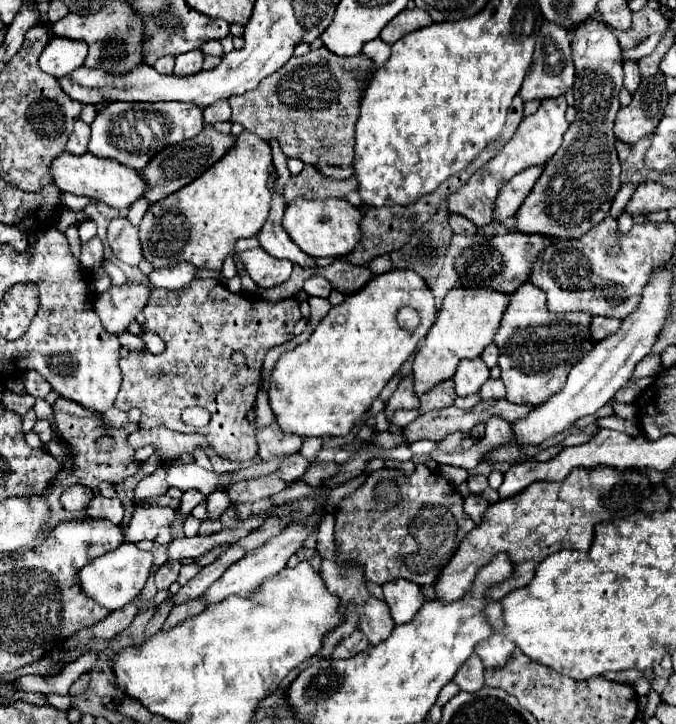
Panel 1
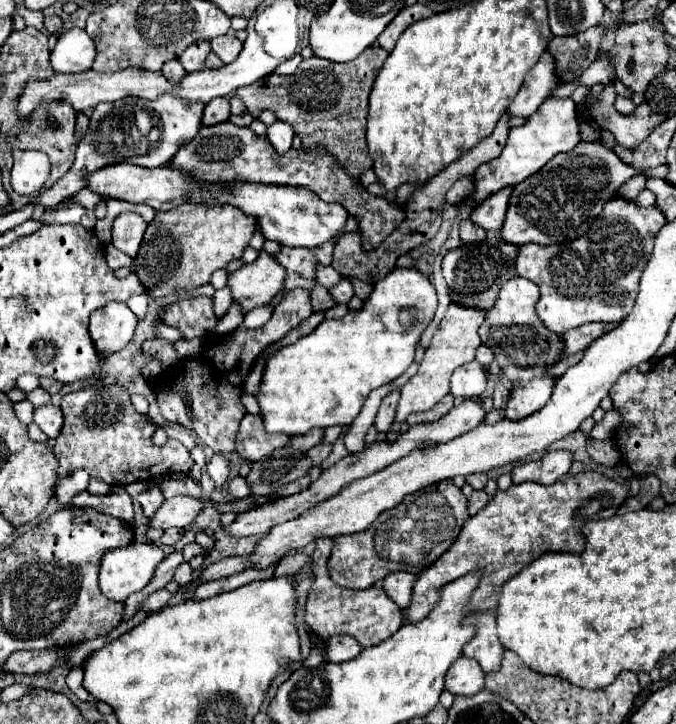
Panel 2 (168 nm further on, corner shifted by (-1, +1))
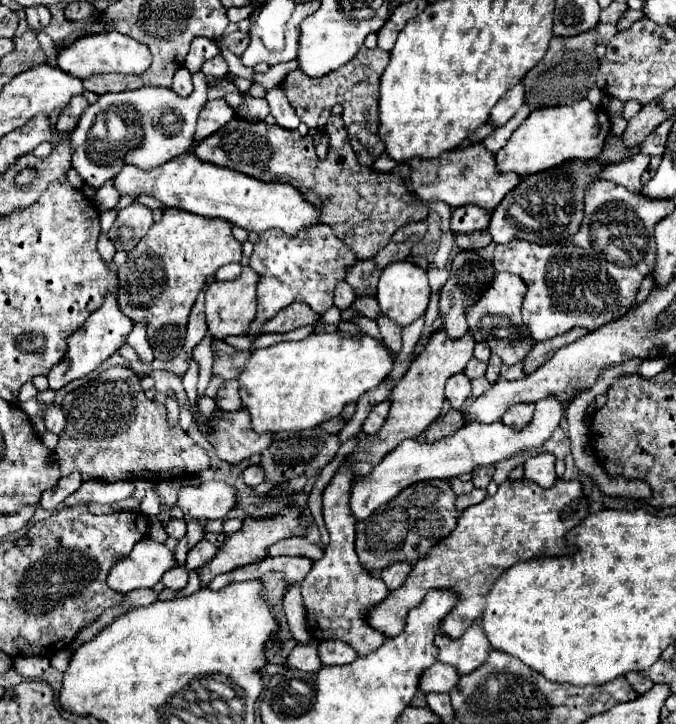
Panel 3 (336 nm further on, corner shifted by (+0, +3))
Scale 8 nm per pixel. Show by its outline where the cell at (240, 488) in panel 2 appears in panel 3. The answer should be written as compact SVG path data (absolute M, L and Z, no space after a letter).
M248 466L244 472L242 472L242 478L248 486L258 486L262 480L264 480L264 474L260 472L258 466Z

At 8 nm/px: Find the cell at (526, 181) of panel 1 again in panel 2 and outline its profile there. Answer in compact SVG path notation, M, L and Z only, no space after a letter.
M509 188L501 190L501 194L493 194L493 198L487 198L481 202L481 206L475 206L469 220L483 230L501 230L501 222L505 218L509 202Z

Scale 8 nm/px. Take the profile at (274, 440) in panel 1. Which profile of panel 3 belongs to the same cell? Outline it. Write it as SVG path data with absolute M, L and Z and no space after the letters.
M246 410L214 412L198 430L216 448L220 460L230 464L242 462L254 454L264 452L272 444L272 434L256 434Z

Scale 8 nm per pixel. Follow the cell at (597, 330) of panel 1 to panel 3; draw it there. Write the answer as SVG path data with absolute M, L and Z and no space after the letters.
M572 328L572 330L566 332L566 334L554 336L554 338L550 338L550 340L546 340L546 342L538 342L536 348L532 348L532 352L524 358L524 370L526 370L526 374L532 374L534 370L538 370L544 362L548 362L548 358L550 358L556 350L560 350L560 348L576 342L578 338L582 338L582 336L586 336L586 334L588 334L586 328Z

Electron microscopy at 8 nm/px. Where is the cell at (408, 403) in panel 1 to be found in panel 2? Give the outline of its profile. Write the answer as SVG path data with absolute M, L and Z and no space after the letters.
M395 390L395 392L391 392L389 396L383 398L381 408L379 408L379 412L377 412L377 416L375 416L375 422L373 422L379 432L387 432L387 430L391 428L391 424L393 424L393 420L395 420L397 402L399 402L399 390Z

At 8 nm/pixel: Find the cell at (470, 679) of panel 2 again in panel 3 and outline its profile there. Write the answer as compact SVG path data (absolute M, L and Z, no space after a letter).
M436 662L424 676L420 678L420 690L424 694L428 692L452 692L458 686L460 672L444 662Z

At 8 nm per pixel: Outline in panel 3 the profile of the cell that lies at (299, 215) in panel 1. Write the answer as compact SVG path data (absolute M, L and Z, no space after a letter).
M192 150L168 160L160 168L140 170L136 166L124 166L120 176L114 178L114 188L124 194L148 194L160 200L168 208L188 210L206 218L224 218L234 226L246 228L248 232L266 232L278 228L288 236L298 236L302 230L320 222L322 210L310 204L298 188L284 182L262 182L252 176L232 172L230 168L216 168L196 158Z

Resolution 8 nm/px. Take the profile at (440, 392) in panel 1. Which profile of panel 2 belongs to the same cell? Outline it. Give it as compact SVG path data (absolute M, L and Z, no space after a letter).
M447 394L437 406L433 406L429 412L421 412L421 414L411 414L407 418L407 424L409 426L415 426L415 424L427 424L427 422L437 422L439 418L443 418L449 410L453 408L453 396Z

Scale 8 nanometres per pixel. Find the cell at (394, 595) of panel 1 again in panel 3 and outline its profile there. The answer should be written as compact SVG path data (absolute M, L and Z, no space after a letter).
M396 562L396 564L392 564L392 566L388 566L388 568L382 570L382 580L388 586L388 590L394 592L394 590L398 590L404 584L408 572L410 572L410 566L408 564Z

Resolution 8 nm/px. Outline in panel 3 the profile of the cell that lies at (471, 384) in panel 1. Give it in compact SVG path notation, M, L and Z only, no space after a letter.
M458 372L452 378L448 378L448 382L446 382L446 400L450 402L452 408L460 410L462 404L466 402L466 398L470 396L470 392L472 392L472 384L470 384L470 378L464 372Z

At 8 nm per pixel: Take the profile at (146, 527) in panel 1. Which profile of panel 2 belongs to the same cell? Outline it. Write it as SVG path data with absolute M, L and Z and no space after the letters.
M175 496L163 502L163 506L157 510L157 514L149 520L149 528L185 528L189 526L205 508L203 498L193 496Z

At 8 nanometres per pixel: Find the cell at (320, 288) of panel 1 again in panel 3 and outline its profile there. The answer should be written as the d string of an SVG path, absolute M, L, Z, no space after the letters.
M356 296L354 304L352 304L352 310L354 310L354 312L360 312L360 314L364 314L364 316L368 316L368 318L376 318L376 316L380 314L378 302L376 302L376 298L372 298L372 296Z

